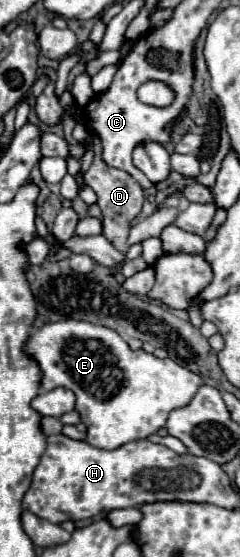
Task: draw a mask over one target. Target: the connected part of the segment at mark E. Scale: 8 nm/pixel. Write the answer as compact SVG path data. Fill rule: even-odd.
M49 322L31 332L25 354L39 364L41 388L63 386L75 394L75 410L87 426L87 442L103 450L115 450L157 432L165 426L167 414L175 406L185 406L203 384L197 374L183 370L171 358L133 352L115 330L89 322Z

